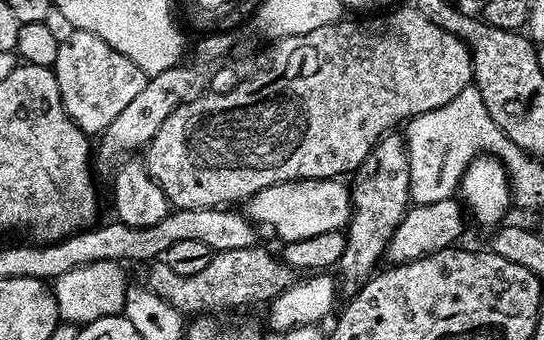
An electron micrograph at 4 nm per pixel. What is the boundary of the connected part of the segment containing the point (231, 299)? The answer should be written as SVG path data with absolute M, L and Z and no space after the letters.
M261 244L212 253L208 267L196 275L178 275L161 260L152 261L148 268L145 284L155 295L173 304L185 316L207 314L215 311L215 308L241 306L251 302L265 304L284 294L297 281L296 269L278 255L273 256Z

